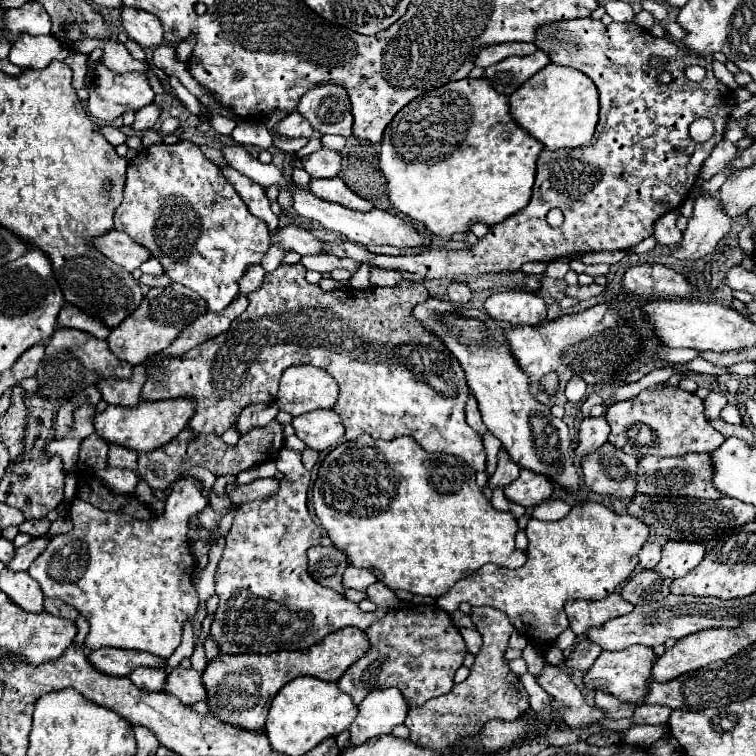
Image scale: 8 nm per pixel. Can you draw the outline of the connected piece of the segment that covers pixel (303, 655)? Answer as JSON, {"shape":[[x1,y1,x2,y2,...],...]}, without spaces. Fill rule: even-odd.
{"shape":[[347,626,329,634,323,642,299,652,275,652,267,656,217,656,207,664,201,676,207,690,209,712,235,728,263,730,269,706,287,682,299,676,315,676,327,682,337,682,339,676,367,652,367,648,367,634,355,626]]}

